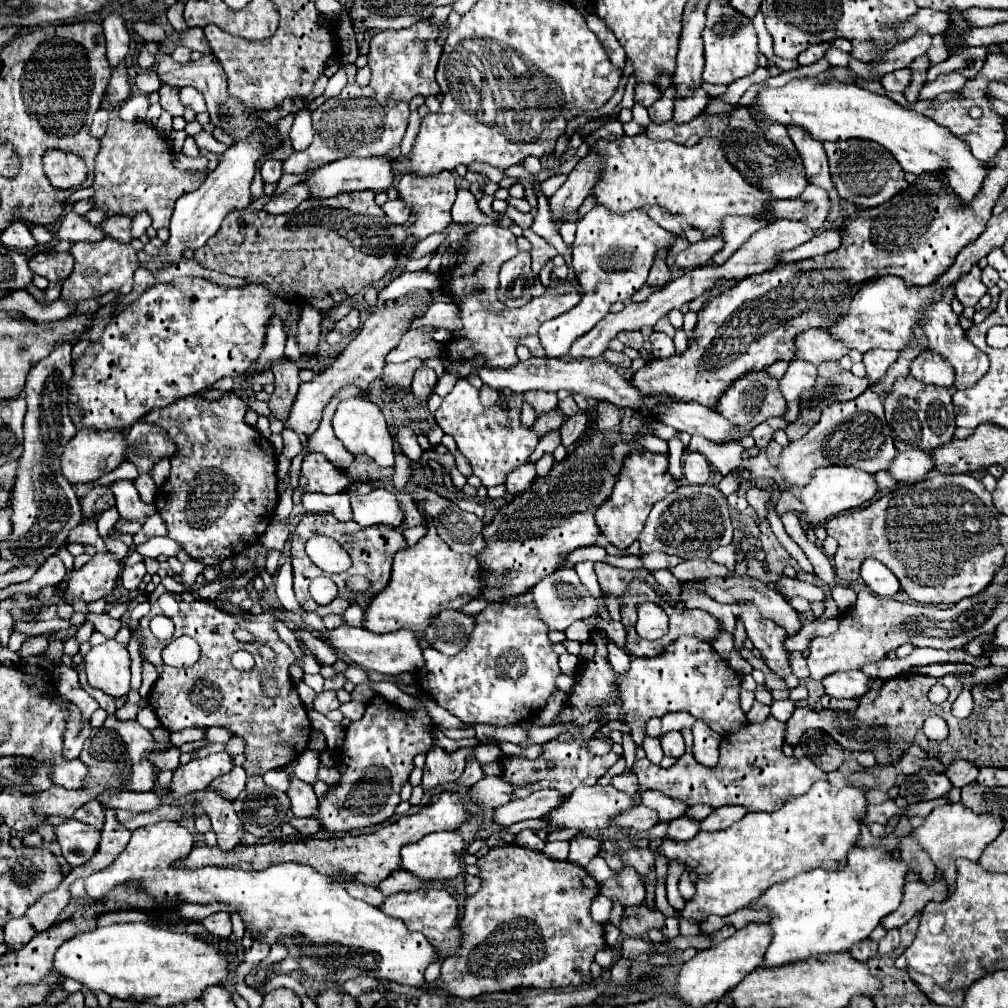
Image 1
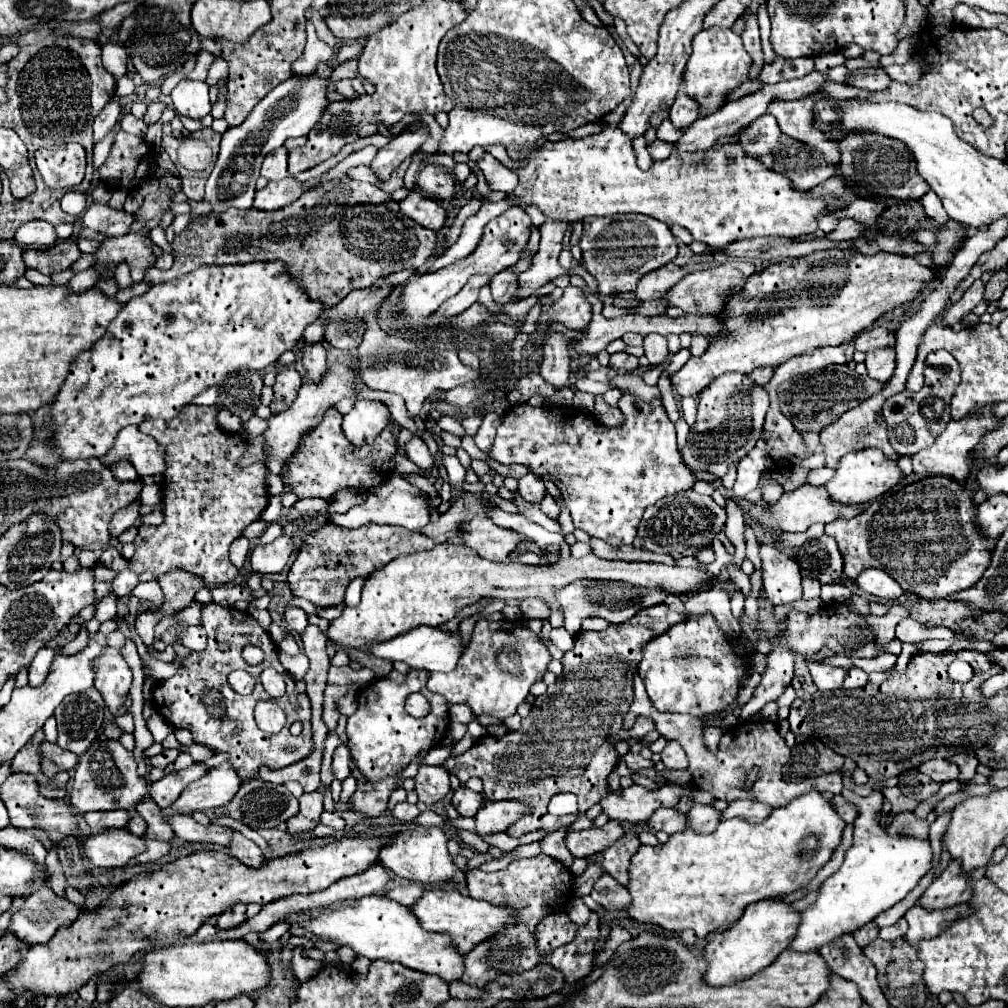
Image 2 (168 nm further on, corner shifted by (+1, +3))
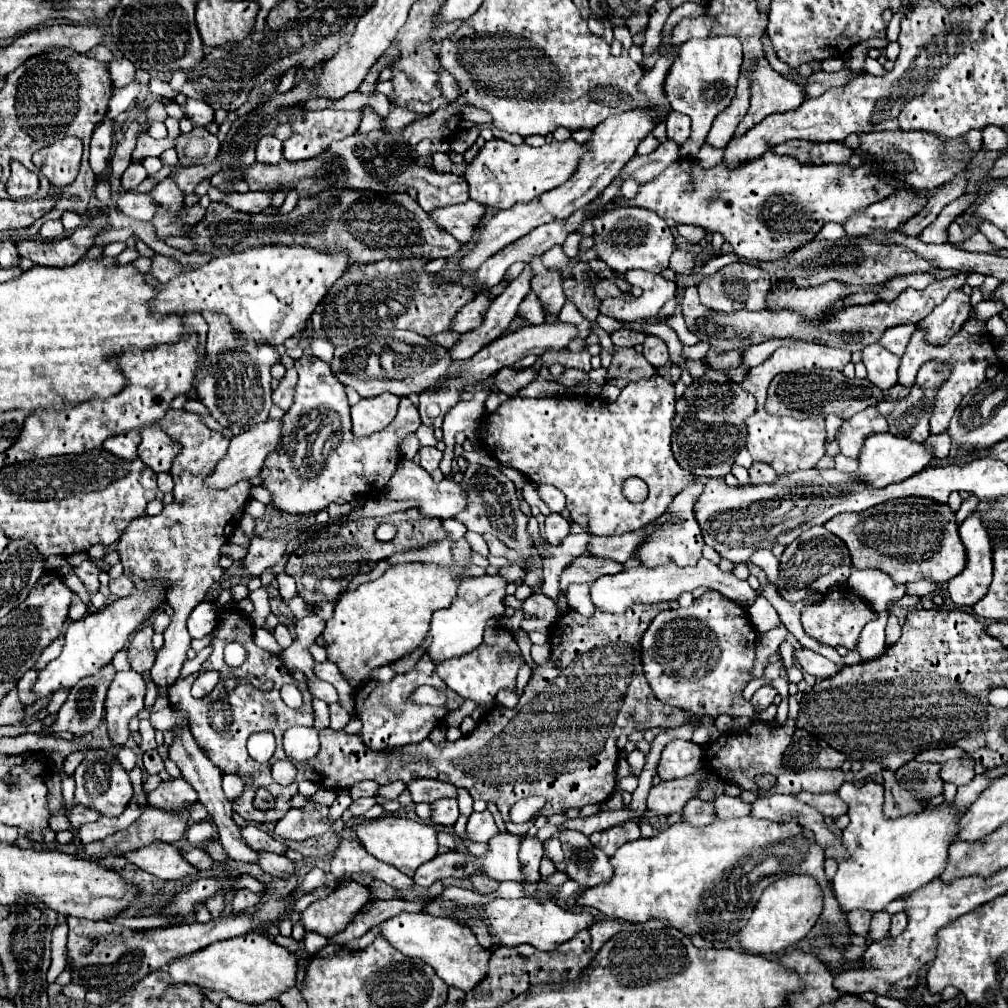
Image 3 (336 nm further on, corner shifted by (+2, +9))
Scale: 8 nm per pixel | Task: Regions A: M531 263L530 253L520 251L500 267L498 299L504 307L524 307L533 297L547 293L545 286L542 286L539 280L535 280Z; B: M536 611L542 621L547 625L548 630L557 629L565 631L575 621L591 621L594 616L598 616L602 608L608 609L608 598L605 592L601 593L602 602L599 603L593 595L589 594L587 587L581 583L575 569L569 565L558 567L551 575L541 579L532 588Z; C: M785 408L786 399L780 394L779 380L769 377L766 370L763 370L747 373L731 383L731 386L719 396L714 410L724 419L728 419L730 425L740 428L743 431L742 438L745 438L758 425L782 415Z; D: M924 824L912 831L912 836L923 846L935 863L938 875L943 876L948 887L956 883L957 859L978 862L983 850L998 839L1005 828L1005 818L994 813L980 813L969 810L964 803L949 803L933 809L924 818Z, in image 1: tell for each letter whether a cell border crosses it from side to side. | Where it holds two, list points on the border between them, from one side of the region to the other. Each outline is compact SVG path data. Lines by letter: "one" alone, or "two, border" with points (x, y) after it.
A: one
B: one
C: one
D: one

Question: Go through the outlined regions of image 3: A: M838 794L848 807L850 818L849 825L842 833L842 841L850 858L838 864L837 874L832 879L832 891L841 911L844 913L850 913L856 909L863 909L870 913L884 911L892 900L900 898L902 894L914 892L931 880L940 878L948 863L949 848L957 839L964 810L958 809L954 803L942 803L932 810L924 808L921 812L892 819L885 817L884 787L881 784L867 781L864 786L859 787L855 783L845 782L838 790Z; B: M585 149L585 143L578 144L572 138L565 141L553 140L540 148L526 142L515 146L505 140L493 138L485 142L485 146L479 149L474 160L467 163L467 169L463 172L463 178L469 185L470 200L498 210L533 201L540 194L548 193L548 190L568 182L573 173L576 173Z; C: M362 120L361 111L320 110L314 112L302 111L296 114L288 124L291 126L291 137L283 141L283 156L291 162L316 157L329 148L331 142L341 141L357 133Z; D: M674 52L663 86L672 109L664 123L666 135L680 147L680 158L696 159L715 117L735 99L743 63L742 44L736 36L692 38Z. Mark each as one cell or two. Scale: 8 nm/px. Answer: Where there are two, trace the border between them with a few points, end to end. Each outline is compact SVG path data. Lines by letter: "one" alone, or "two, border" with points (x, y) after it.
A: one
B: one
C: one
D: two, border (672, 111), (684, 113), (690, 120), (689, 135), (681, 147)

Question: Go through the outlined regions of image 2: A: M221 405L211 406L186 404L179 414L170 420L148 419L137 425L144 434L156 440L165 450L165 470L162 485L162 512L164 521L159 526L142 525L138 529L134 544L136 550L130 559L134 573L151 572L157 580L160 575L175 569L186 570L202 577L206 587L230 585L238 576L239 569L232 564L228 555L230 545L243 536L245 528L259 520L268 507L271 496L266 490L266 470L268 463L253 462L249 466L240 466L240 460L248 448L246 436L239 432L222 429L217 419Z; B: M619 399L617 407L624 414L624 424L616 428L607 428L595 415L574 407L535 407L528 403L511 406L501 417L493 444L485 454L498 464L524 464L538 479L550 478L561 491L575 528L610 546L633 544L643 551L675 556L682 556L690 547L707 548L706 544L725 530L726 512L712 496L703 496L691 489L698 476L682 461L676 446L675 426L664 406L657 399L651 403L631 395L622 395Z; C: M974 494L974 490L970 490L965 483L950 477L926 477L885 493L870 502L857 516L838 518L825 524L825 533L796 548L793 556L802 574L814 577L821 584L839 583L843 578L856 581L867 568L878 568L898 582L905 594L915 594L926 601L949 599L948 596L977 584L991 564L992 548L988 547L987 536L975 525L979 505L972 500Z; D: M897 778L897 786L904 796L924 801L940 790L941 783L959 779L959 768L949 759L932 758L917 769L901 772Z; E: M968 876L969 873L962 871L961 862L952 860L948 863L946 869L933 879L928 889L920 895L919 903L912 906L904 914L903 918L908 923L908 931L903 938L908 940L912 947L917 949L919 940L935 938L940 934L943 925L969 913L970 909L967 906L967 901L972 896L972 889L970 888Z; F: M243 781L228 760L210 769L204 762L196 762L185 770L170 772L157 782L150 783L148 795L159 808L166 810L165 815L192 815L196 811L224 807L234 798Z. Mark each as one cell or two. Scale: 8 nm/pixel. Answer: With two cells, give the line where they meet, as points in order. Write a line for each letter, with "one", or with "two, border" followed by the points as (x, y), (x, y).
A: one
B: two, border (690, 489), (666, 495), (650, 504), (643, 511), (632, 540), (633, 543)
C: two, border (825, 533), (835, 539), (842, 558), (842, 574), (844, 577)
D: two, border (916, 769), (928, 776), (940, 783)
E: two, border (966, 903), (962, 902), (937, 910), (928, 910), (917, 904)
F: two, border (209, 769), (198, 779), (189, 783), (167, 810)

